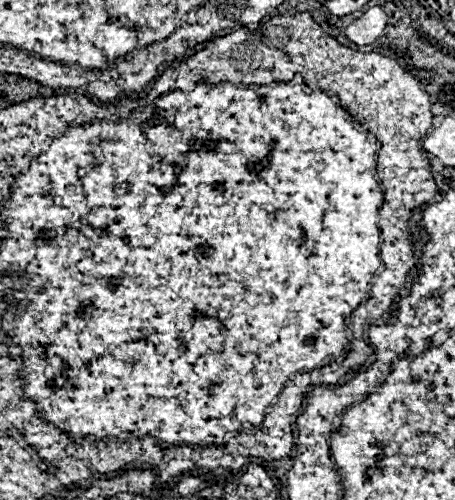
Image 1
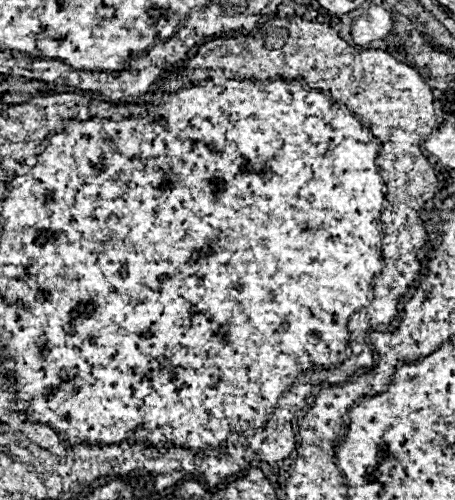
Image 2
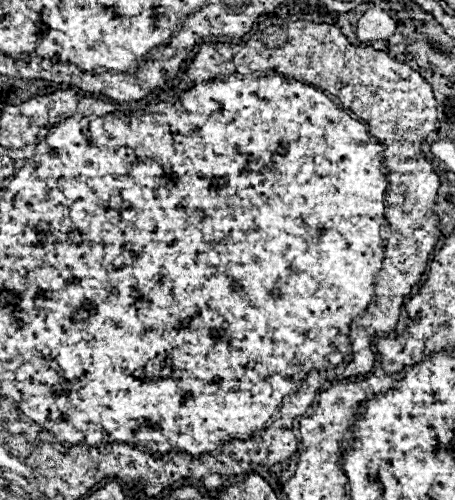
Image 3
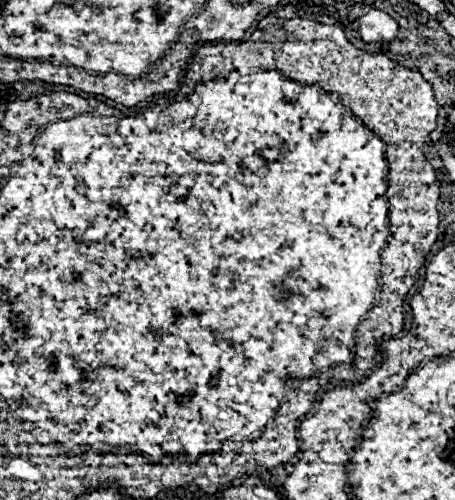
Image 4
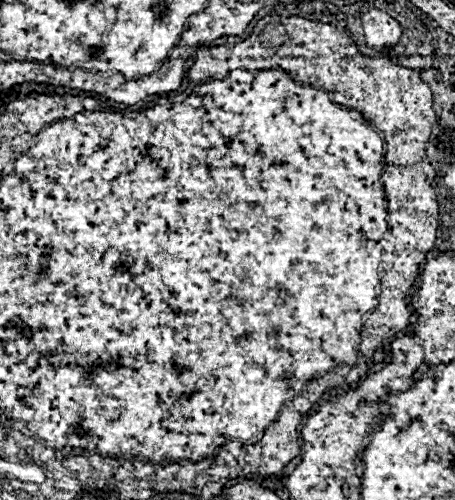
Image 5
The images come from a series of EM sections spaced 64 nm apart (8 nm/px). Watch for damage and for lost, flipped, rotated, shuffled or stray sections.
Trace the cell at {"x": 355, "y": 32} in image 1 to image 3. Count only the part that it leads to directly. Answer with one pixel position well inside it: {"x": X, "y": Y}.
{"x": 376, "y": 25}

